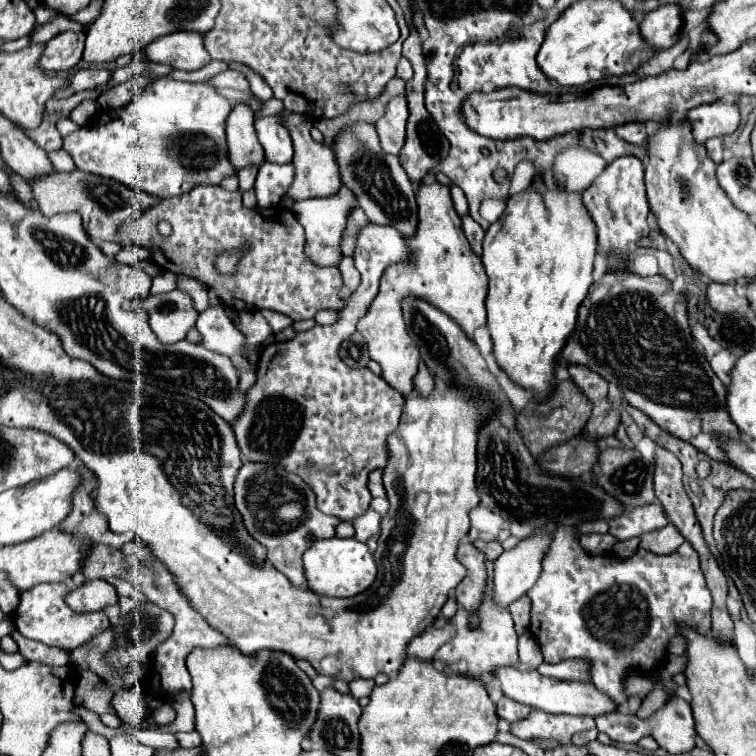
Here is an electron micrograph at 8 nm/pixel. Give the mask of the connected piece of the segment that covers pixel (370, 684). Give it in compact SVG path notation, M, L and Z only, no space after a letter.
M352 680L352 682L348 684L348 688L350 688L350 694L352 694L354 698L370 696L370 692L372 692L372 688L374 688L374 680Z

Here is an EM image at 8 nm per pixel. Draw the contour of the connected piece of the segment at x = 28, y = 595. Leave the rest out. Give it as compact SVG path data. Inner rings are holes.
M38 584L28 592L20 594L20 604L14 612L14 624L18 632L30 640L38 640L46 646L56 646L62 650L74 650L86 640L98 636L106 628L110 628L110 620L104 612L94 614L76 614L64 602L70 588L66 584Z

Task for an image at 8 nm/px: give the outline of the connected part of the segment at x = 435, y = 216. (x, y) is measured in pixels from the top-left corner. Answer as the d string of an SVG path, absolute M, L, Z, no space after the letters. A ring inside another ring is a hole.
M438 182L420 184L416 202L418 226L414 236L404 238L410 248L410 262L388 266L382 276L378 296L374 298L368 314L358 322L358 332L366 338L370 358L380 364L382 378L402 394L408 394L414 388L412 378L418 372L416 344L412 344L412 338L406 334L404 318L400 312L400 300L406 294L414 294L442 308L442 312L446 312L460 324L468 338L472 338L478 326L486 324L484 300L488 292L488 276L484 272L480 256L472 252L460 228L460 216L454 210L448 188Z

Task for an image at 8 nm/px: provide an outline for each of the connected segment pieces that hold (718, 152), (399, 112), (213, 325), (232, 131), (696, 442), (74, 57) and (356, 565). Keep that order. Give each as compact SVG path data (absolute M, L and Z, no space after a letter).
M710 138L710 140L706 142L706 148L708 148L708 156L710 156L716 164L720 164L720 162L722 162L722 138Z
M406 94L394 96L386 104L386 114L376 122L380 134L380 144L384 152L398 154L406 140L406 120L408 120L408 102Z
M208 306L204 312L200 312L196 328L202 334L204 348L224 354L234 362L246 360L248 352L256 350L246 344L244 334L234 326L234 322L230 322L222 306Z
M236 106L228 116L226 124L228 158L236 172L246 166L260 166L264 162L264 150L256 140L252 122L254 112L248 106Z
M614 270L594 282L580 304L576 328L558 354L558 364L564 360L566 364L586 366L606 382L616 384L624 394L624 400L642 410L662 430L690 442L710 458L724 462L720 448L716 448L716 440L712 440L712 432L728 432L728 428L736 428L732 420L728 420L728 410L724 408L724 384L714 374L708 360L694 348L686 296L674 292L672 284L664 276L640 278L628 270Z
M64 32L52 38L40 56L38 68L46 72L60 72L74 68L82 60L84 40L86 40L84 32Z
M338 536L328 540L316 540L316 544L312 544L304 552L304 570L308 578L308 588L312 588L312 592L334 598L348 598L364 592L374 582L378 572L374 556L366 544L358 542L356 538Z

